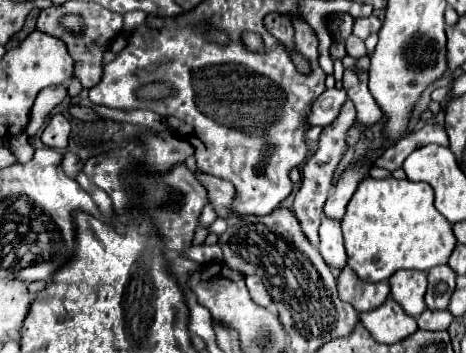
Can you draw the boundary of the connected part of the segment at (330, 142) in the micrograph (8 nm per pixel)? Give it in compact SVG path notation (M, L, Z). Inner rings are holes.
M345 100L345 104L341 106L339 110L339 116L333 120L333 124L325 126L321 136L319 136L319 144L317 144L317 150L311 158L305 160L303 168L301 168L301 188L297 190L297 196L295 196L295 204L293 204L293 212L303 228L303 234L309 238L311 244L319 244L319 224L321 224L321 218L323 218L323 204L331 192L331 186L333 186L333 172L339 164L339 160L343 158L345 150L347 150L347 144L345 144L345 134L347 130L355 124L355 106L351 100Z

